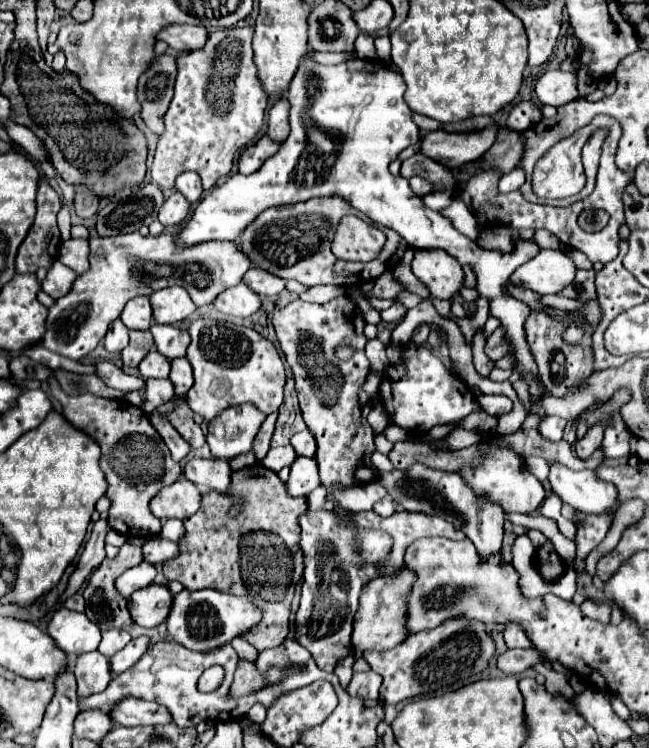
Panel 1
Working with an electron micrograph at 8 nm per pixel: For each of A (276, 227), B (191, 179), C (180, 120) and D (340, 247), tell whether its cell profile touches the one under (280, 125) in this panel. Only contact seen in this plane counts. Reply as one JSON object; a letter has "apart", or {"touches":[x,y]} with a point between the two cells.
{"A":"apart","B":"apart","C":{"touches":[265,118]},"D":"apart"}

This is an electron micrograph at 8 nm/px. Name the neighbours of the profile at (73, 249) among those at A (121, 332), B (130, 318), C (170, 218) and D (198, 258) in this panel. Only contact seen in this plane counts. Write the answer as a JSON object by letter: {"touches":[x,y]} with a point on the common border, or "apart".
{"A":"apart","B":"apart","C":"apart","D":{"touches":[88,259]}}

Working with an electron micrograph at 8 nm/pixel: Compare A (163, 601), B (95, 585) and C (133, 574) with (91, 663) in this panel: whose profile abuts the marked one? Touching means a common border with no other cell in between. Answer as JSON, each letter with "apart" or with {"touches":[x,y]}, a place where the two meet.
{"A":"apart","B":"apart","C":"apart"}

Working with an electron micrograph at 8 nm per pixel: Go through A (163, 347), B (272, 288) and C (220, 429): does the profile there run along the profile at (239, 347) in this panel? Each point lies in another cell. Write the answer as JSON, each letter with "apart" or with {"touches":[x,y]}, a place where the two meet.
{"A":{"touches":[189,342]},"B":"apart","C":{"touches":[240,405]}}

